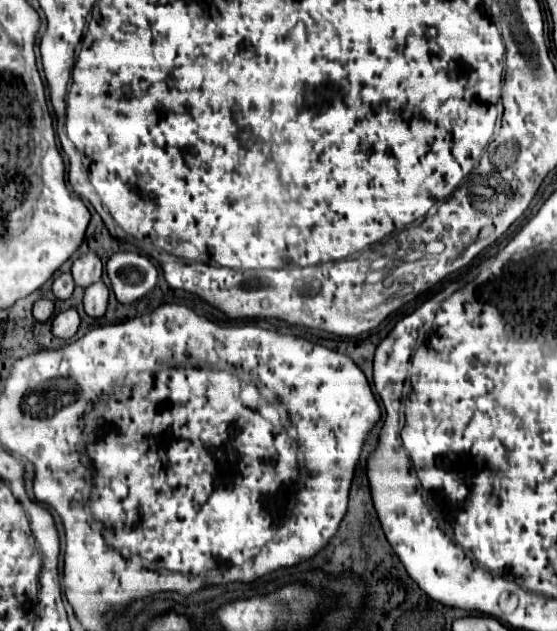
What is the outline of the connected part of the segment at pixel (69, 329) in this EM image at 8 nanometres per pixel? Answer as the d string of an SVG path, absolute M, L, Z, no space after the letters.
M71 307L71 309L67 309L67 311L61 311L61 313L53 319L51 333L53 333L55 337L67 341L67 339L71 339L71 337L77 333L79 323L81 323L81 319L79 319L77 311Z

